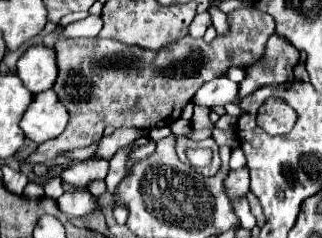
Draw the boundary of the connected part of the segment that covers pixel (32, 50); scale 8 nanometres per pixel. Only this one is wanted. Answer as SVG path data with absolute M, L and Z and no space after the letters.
M44 44L30 46L24 56L18 60L16 74L32 94L40 94L54 86L58 76L56 52Z

